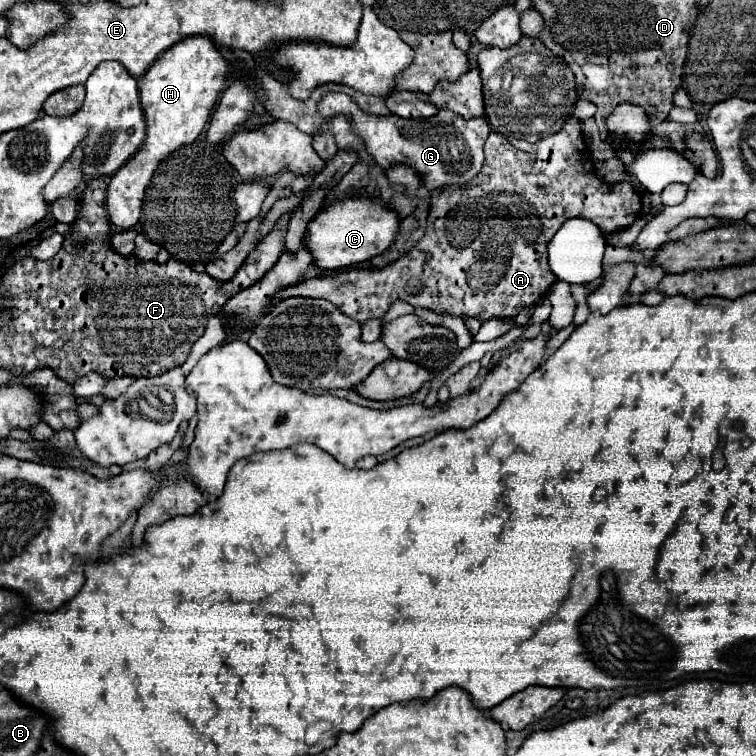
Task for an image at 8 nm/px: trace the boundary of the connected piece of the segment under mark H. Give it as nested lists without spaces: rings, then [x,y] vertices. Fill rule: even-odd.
[[[187,37],[169,47],[145,73],[139,87],[141,109],[145,113],[147,135],[139,151],[113,173],[107,189],[109,221],[121,229],[129,229],[139,221],[145,189],[149,187],[159,163],[173,151],[193,143],[205,129],[219,93],[229,77],[229,63],[207,37]]]

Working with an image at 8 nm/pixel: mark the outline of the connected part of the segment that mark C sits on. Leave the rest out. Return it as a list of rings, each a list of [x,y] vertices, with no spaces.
[[[343,199],[327,205],[307,225],[307,243],[321,269],[341,269],[383,253],[399,231],[399,217],[395,211],[371,199]]]

